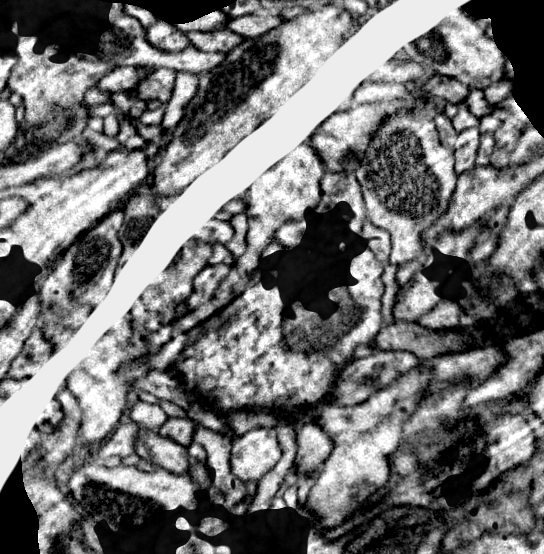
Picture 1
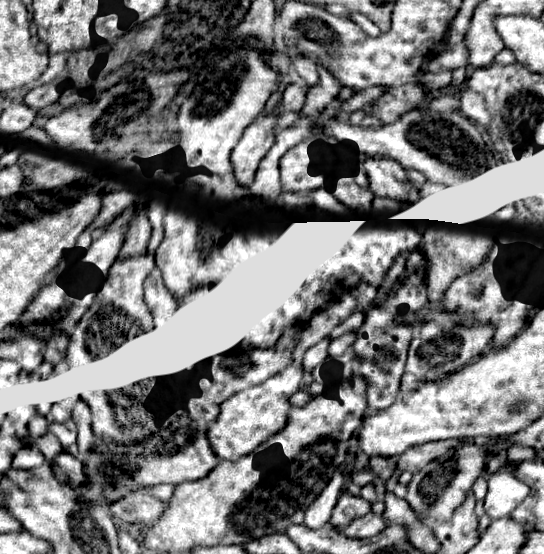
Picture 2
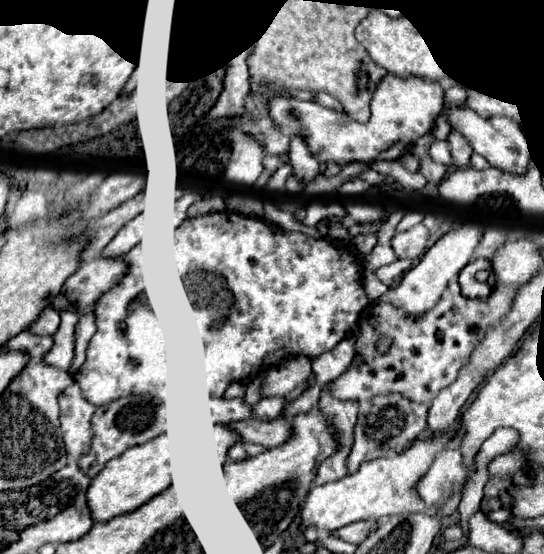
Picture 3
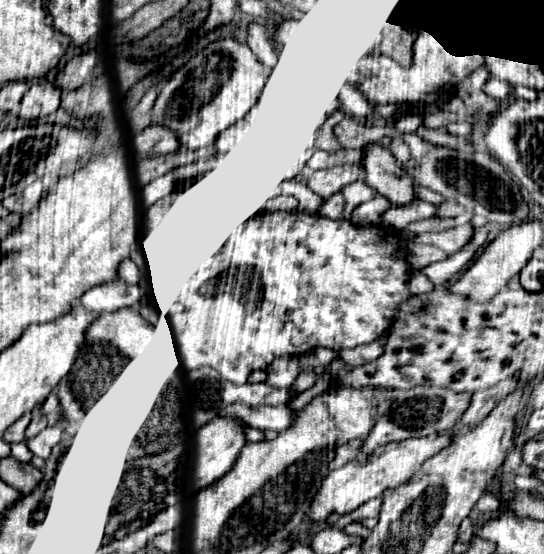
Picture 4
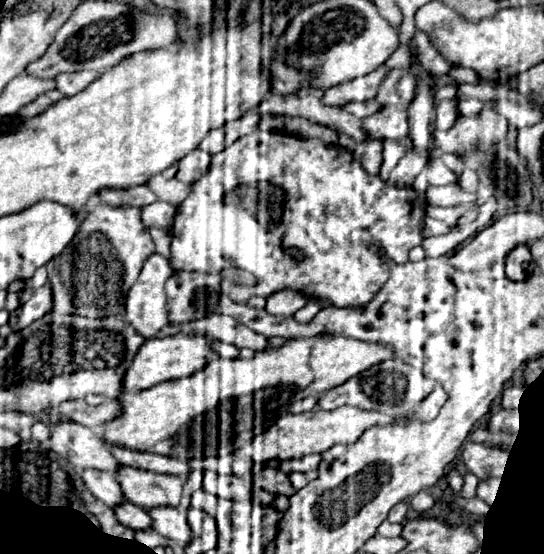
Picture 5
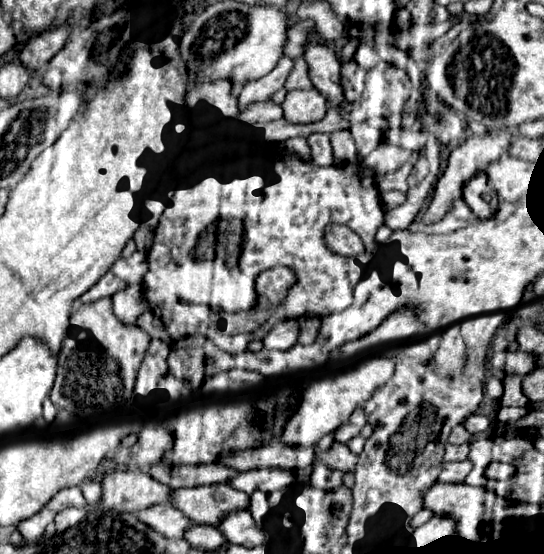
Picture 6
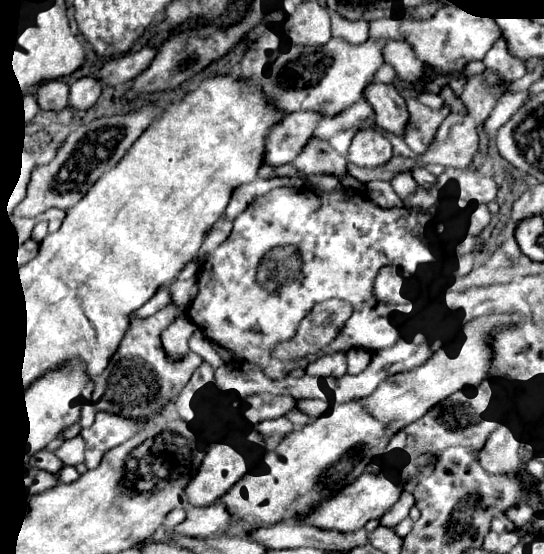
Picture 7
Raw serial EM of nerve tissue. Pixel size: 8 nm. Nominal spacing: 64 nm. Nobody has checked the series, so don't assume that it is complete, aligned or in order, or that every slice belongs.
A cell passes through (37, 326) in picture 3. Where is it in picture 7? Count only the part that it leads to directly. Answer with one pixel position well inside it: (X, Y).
(184, 292)

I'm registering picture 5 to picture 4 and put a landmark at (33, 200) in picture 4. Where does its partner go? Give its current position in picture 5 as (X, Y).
(91, 85)

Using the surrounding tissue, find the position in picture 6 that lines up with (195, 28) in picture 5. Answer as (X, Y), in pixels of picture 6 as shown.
(90, 102)

